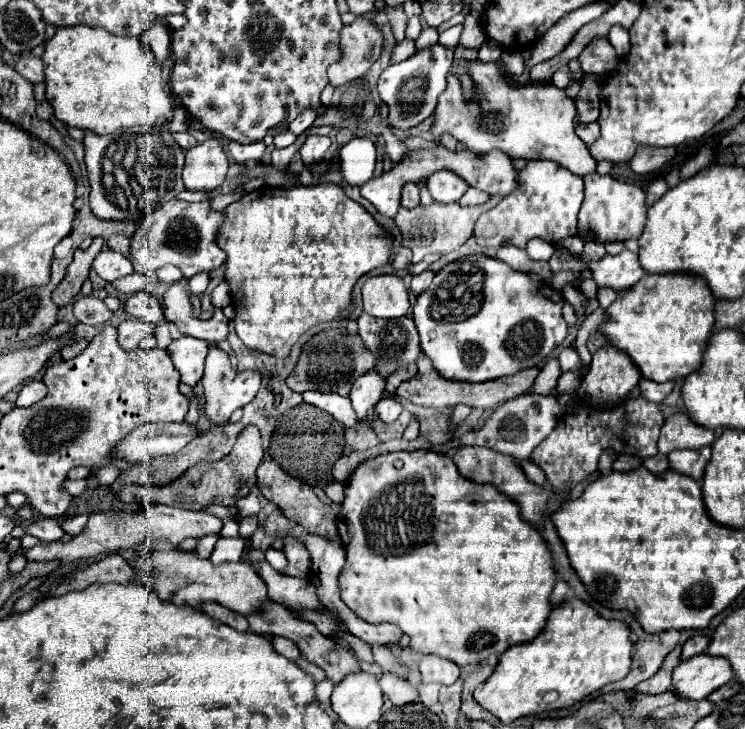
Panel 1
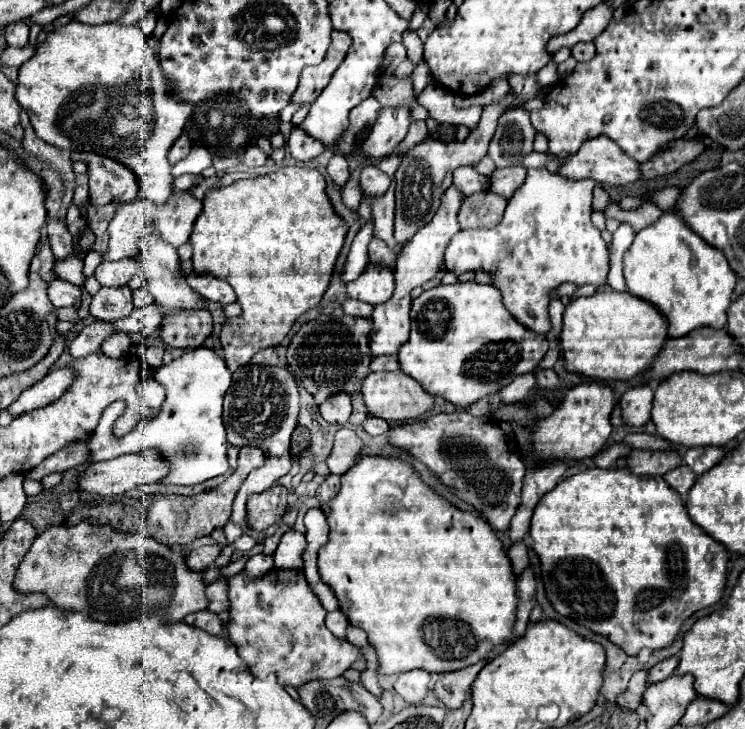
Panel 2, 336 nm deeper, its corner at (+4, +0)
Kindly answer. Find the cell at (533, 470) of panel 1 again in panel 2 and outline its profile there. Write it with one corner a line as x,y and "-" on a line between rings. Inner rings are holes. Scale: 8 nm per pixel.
588,468
584,472
578,472
578,474
562,480
552,492
542,496
542,500
536,506
536,512
532,516
530,538
532,538
532,548
540,558
542,582
544,582
546,598
550,600
552,608
560,616
568,616
574,622
586,626
588,630
608,638
612,644
622,648
628,656
636,656
642,648
650,648
650,650
668,648
674,642
674,638
678,636
682,622
686,618
690,618
696,610
716,604
722,598
722,592
724,592
728,552
724,550
724,546
720,542
710,538
700,526
696,526
690,520
680,494
672,492
672,488
668,488
668,484
664,484
664,478
660,478
660,476
648,476
648,478
646,476
636,476
628,468
616,468
616,470
614,468
608,468
608,470

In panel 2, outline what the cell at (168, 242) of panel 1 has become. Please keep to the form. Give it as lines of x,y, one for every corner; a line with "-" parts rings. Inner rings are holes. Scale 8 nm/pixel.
190,274
190,276
188,276
188,284
190,284
192,290
200,292
200,296
208,298
210,302
218,302
218,304
222,304
222,306
236,302
236,294
234,294
234,290
230,288
230,284
224,282
224,280
220,280
220,278

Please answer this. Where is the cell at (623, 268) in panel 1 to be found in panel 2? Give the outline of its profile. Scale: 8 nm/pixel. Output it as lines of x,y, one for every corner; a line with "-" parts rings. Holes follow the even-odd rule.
544,168
528,170
526,182
516,194
508,200
508,208
504,212
502,224
488,230
460,230
444,250
444,264
448,272
464,274
464,272
488,272
492,274
492,286
496,286
502,294
502,302
506,310
526,328
536,334
550,332
550,292
552,288
572,282
578,286
594,284
604,286
608,274
608,246
600,236
600,230
590,222
592,214
592,190
596,182
586,180
570,180
560,174
550,174

